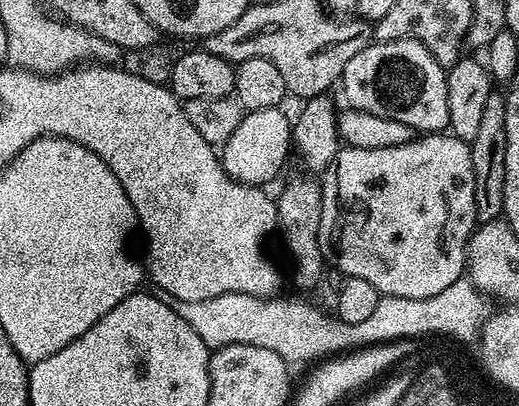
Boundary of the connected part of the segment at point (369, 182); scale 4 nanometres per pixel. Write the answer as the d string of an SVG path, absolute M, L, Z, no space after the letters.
M422 134L404 146L388 146L384 150L360 150L342 146L339 147L336 158L332 158L332 162L327 166L320 183L322 186L320 246L323 257L333 267L338 268L343 277L364 278L364 282L372 282L372 286L376 286L376 290L382 296L395 296L396 298L432 298L432 294L440 294L440 290L448 290L452 282L463 279L468 268L466 246L476 227L472 154L467 141L458 140L453 134Z

